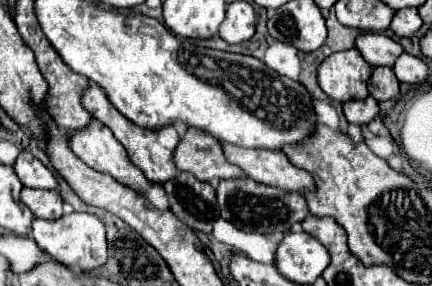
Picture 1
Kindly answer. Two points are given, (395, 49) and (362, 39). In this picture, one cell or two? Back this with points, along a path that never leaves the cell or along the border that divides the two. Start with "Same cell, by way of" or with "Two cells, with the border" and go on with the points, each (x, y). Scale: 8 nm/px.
Same cell, by way of (378, 44)

